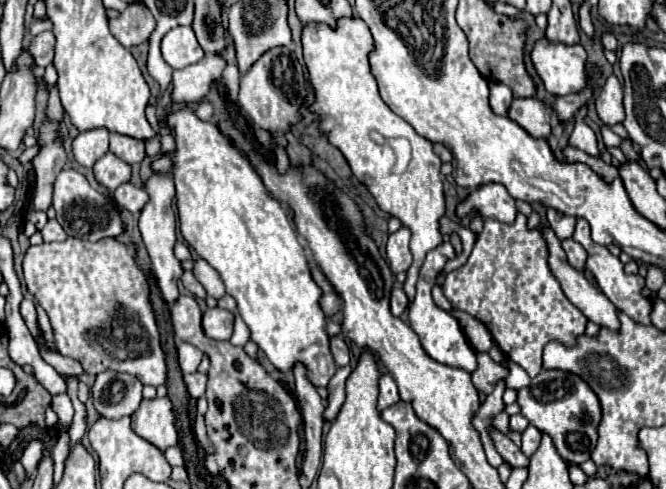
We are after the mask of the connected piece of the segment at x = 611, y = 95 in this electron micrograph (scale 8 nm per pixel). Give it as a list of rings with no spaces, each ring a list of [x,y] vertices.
[[[610,76],[602,90],[596,96],[596,110],[600,120],[606,126],[614,126],[624,122],[624,108],[622,108],[622,86],[616,76]]]

